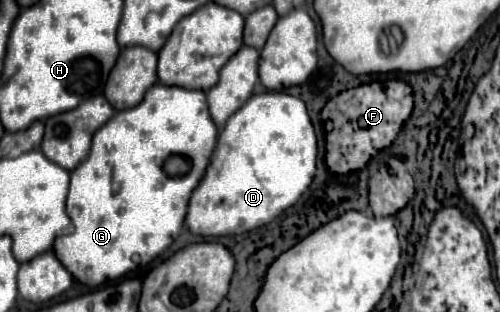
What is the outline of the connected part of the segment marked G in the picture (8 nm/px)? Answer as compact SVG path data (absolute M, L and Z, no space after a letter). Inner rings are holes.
M156 83L146 91L140 105L118 111L104 127L94 133L90 155L70 173L72 181L66 211L74 231L70 235L60 235L54 241L54 255L60 259L60 263L64 263L64 267L68 267L68 271L80 283L98 287L108 281L116 281L122 275L156 259L184 225L188 199L206 171L216 137L218 129L210 119L204 91ZM188 155L190 169L186 173L170 175L164 171L164 163L170 157L182 157L188 161Z

